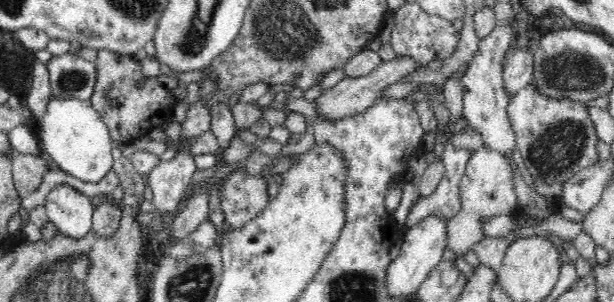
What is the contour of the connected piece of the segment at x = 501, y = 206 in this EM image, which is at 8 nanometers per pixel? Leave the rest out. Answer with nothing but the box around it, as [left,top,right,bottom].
[445,146,517,256]

